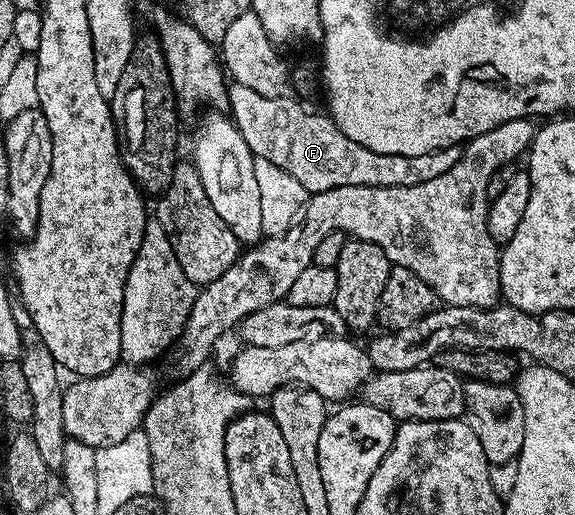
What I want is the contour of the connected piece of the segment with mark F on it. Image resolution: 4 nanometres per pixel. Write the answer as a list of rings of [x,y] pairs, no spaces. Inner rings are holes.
[[[232,83],[227,90],[230,119],[234,120],[251,153],[269,158],[269,162],[281,166],[285,174],[293,174],[309,194],[337,186],[417,186],[417,182],[429,182],[429,178],[445,174],[461,155],[458,147],[439,148],[420,156],[377,154],[361,146],[361,142],[353,142],[330,115],[306,112],[298,103],[302,104],[287,94],[266,96],[237,83]]]

